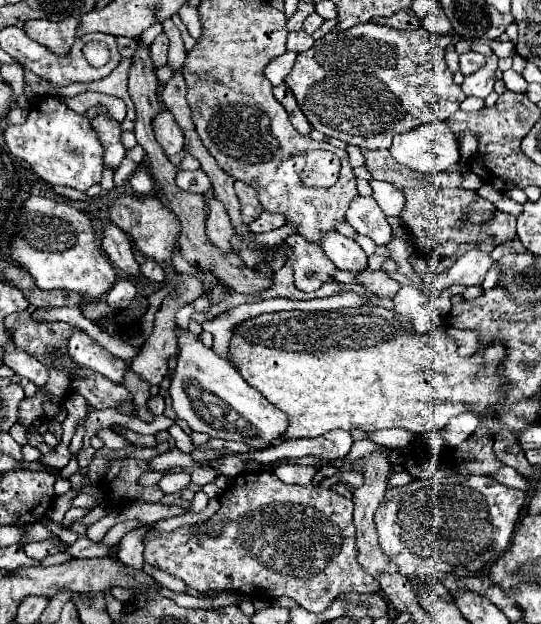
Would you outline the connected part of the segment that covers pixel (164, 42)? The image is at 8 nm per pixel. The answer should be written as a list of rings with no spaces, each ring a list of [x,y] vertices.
[[[160,33],[156,37],[156,41],[150,45],[150,57],[152,57],[156,69],[166,65],[166,59],[168,59],[168,37],[164,33]]]

